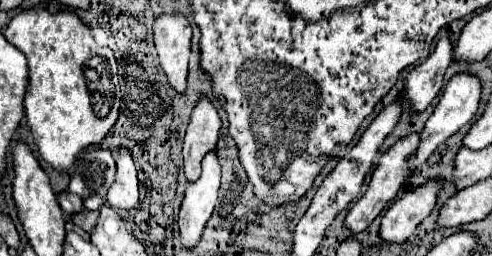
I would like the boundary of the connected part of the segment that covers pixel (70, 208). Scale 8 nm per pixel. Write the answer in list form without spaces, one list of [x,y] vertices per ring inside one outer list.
[[[60,192],[58,194],[58,202],[60,202],[60,208],[64,214],[74,214],[74,212],[80,212],[82,210],[82,198],[72,194],[72,192]]]

